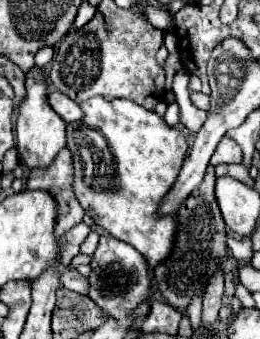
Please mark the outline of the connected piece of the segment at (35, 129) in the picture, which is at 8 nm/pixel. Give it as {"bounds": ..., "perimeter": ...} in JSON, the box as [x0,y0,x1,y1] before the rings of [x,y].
{"bounds":[16,68,66,168],"perimeter":[[[32,68],[32,72],[26,74],[26,92],[28,92],[26,100],[20,106],[18,120],[16,120],[18,158],[22,164],[30,168],[48,168],[58,156],[58,152],[66,146],[66,124],[46,102],[46,84],[38,68]]]}

